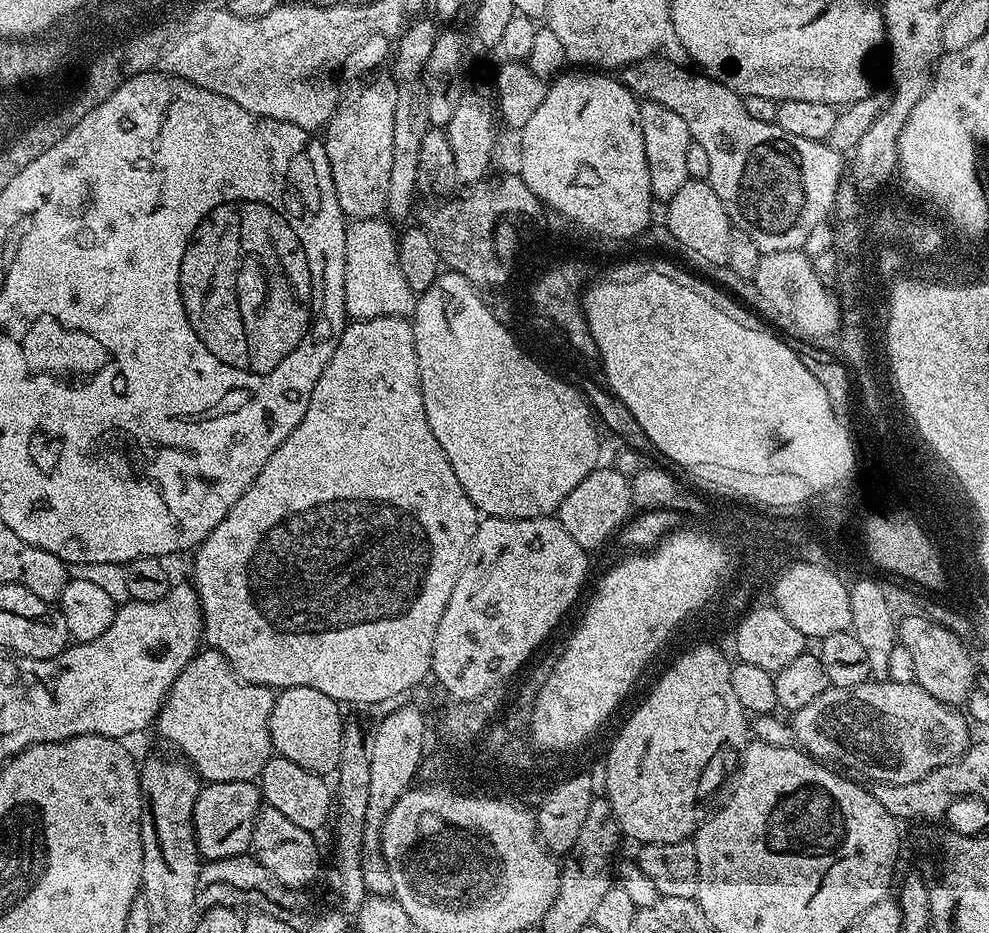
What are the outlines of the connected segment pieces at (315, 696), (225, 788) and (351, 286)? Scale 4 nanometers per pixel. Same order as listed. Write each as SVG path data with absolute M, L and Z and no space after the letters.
M286 688L276 696L270 714L270 738L273 749L279 755L298 762L311 772L327 777L340 767L342 734L345 717L340 717L341 705L334 698L326 698L319 690L309 688Z
M242 782L205 783L194 802L192 825L196 845L205 861L221 860L231 856L243 856L251 849L254 822L262 807L259 783Z
M387 219L353 220L346 230L346 286L344 310L352 320L383 316L411 317L416 310L417 293L410 290L398 266L398 236Z

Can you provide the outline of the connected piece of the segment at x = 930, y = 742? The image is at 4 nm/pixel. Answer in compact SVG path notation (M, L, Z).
M869 678L865 684L849 688L829 686L822 694L818 694L818 698L814 698L814 702L791 713L790 723L793 741L812 759L841 769L853 768L865 776L865 781L878 784L918 782L926 778L926 774L938 770L938 766L946 766L952 760L957 760L970 746L970 724L963 711L938 702L938 698L926 694L920 684L903 684L887 678Z

